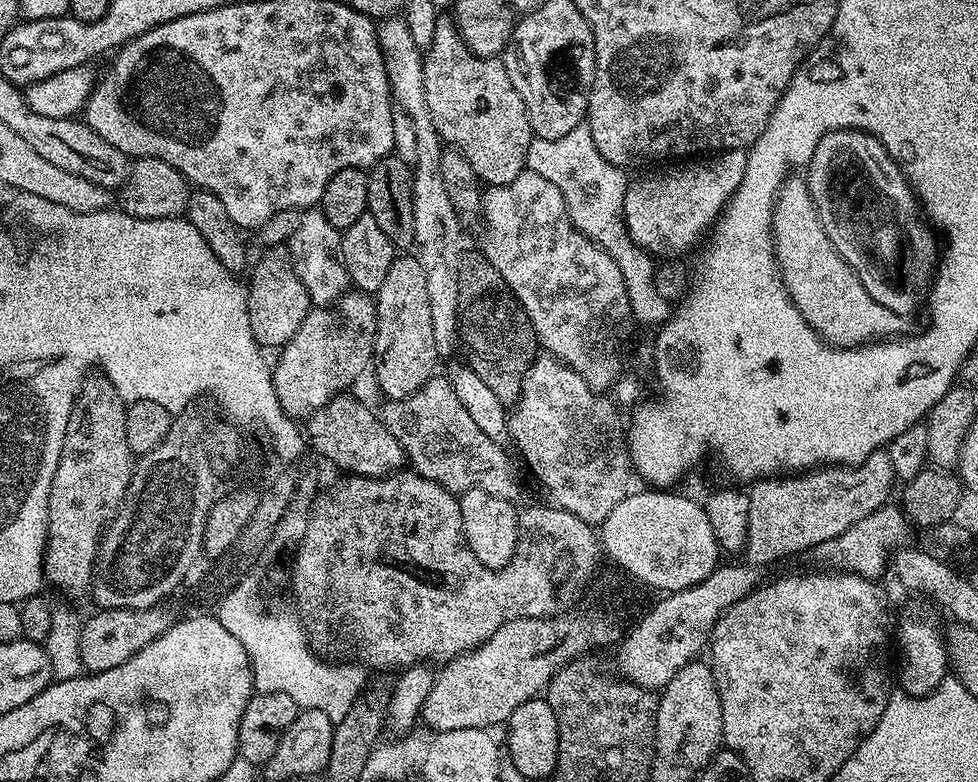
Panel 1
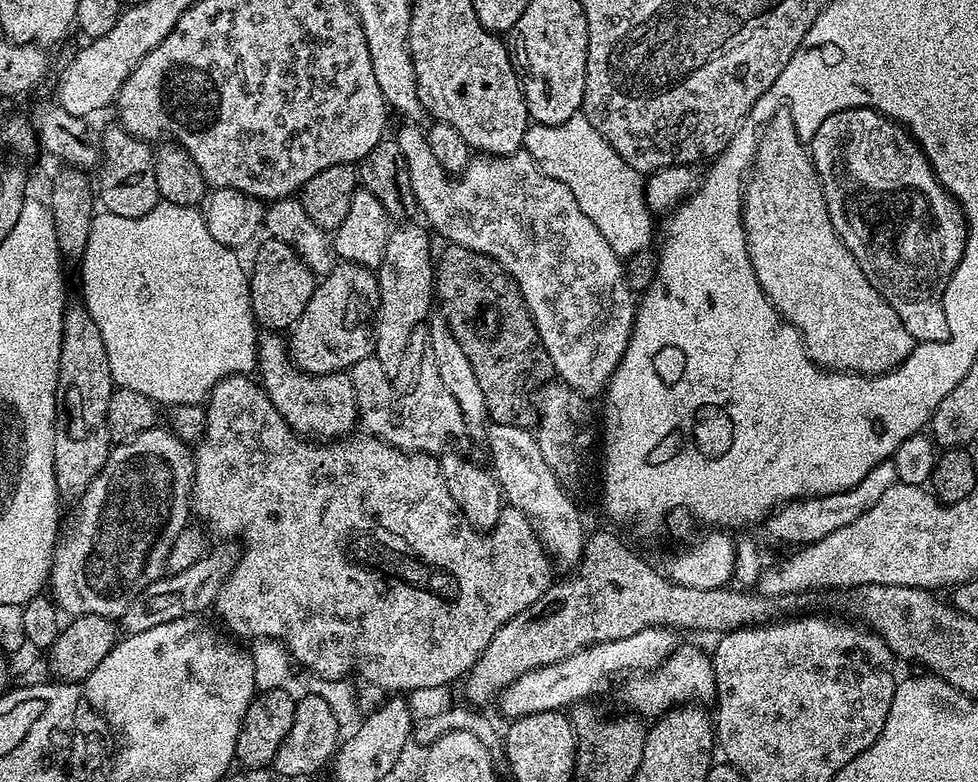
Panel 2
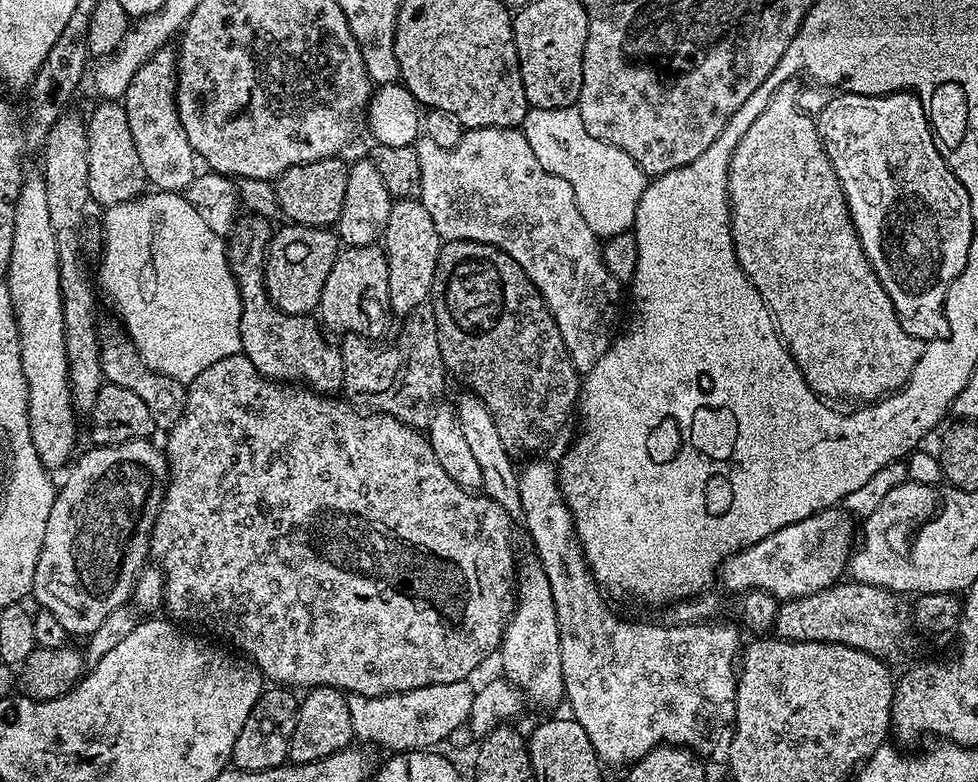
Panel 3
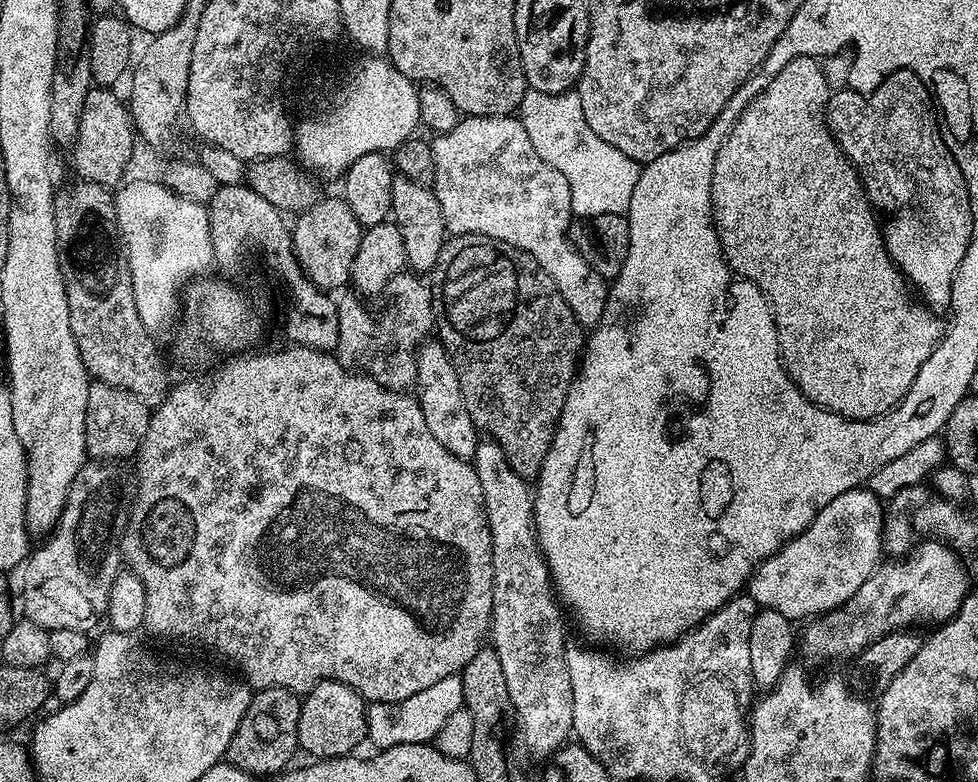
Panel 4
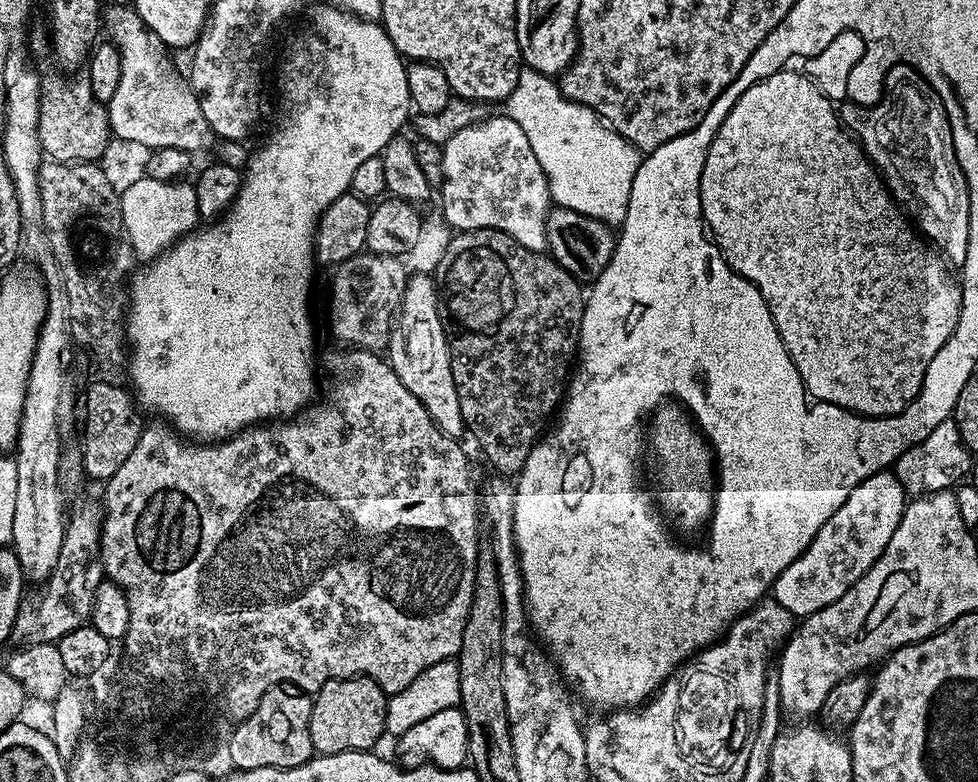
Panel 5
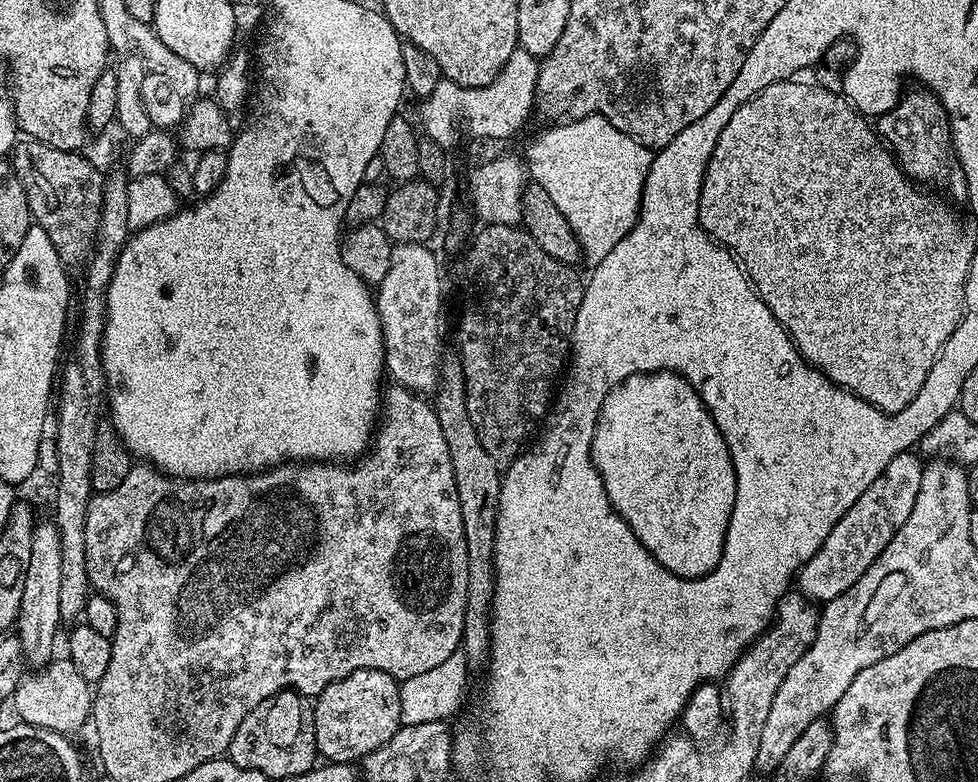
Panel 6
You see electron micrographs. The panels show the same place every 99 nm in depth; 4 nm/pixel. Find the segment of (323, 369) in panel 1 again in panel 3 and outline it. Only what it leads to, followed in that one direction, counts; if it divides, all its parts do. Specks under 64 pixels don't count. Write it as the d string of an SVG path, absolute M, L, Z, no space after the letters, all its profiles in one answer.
M379 243L358 246L348 246L336 257L334 266L330 266L330 275L326 278L326 286L322 286L322 298L318 309L318 320L329 333L340 332L339 334L359 334L367 336L369 340L376 342L388 328L388 283L390 282L390 270L388 259L383 247Z

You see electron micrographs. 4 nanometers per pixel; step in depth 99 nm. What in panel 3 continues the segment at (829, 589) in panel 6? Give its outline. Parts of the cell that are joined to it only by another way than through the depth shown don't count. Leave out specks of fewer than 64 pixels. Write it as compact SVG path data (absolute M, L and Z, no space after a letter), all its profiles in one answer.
M837 506L816 512L810 518L802 518L802 522L782 526L782 530L762 538L762 542L754 542L754 546L728 557L720 565L719 583L724 583L737 594L757 588L778 602L826 590L831 584L837 583L849 567L854 541L858 536L857 525L852 523L853 517L843 507Z

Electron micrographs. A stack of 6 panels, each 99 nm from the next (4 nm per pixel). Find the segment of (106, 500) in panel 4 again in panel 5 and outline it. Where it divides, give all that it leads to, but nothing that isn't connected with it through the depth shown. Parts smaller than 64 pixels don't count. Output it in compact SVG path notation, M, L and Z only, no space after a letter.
M99 499L84 500L76 509L71 509L64 526L62 538L62 554L58 554L58 562L48 579L43 581L37 596L25 595L14 622L11 643L16 646L30 644L55 644L70 630L78 630L83 624L89 623L91 607L94 603L95 588L105 579L104 567L100 561L100 527L104 521L104 506Z

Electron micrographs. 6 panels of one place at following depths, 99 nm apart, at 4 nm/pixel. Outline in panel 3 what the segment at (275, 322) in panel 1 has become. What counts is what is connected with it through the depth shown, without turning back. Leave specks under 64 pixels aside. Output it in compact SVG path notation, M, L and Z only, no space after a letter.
M305 224L283 225L271 233L264 257L264 285L268 296L286 314L306 316L315 313L320 306L322 286L330 275L336 257L342 251L341 241L332 228L311 228Z

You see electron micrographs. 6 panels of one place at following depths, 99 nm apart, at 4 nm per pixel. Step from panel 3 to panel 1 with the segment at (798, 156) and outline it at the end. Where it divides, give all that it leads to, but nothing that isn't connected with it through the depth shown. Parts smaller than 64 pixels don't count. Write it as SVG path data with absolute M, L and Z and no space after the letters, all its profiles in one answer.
M803 179L784 181L772 212L772 238L788 296L824 341L837 348L859 348L903 337L909 331L909 321L874 302L855 270L840 257L822 226L816 203Z

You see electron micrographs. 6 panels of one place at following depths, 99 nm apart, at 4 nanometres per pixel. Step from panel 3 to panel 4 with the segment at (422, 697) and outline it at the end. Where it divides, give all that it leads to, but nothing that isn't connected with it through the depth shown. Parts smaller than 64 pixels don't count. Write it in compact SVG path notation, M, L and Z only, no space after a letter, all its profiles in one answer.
M461 675L447 676L425 690L412 694L410 698L400 703L371 703L368 707L367 728L369 741L383 750L396 745L429 743L445 725L454 711L463 707L464 691L462 690Z

